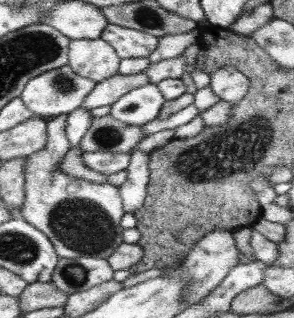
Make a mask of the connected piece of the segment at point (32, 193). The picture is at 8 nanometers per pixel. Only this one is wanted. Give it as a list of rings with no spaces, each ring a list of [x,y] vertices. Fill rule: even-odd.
[[[68,114],[53,116],[46,119],[47,143],[43,149],[28,155],[25,160],[25,203],[21,207],[21,216],[24,221],[33,225],[39,231],[47,234],[47,238],[53,243],[57,256],[67,259],[78,259],[82,256],[95,257],[107,260],[117,247],[124,243],[120,227],[124,213],[120,190],[115,185],[105,183],[93,183],[71,177],[62,172],[60,163],[65,154],[71,149],[66,136],[66,119]]]

